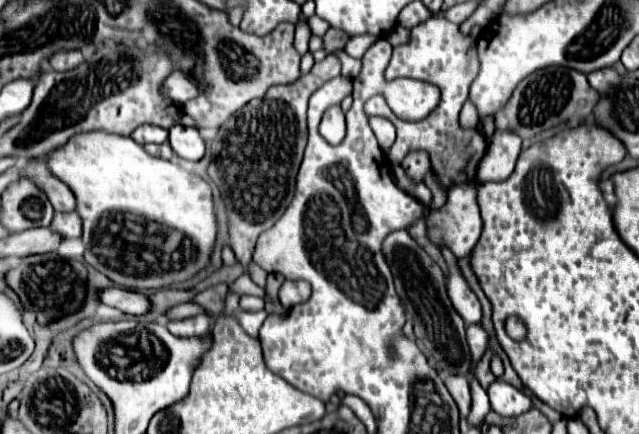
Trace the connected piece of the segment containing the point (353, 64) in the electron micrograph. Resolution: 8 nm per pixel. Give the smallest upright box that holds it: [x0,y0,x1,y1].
[337,52,363,78]

